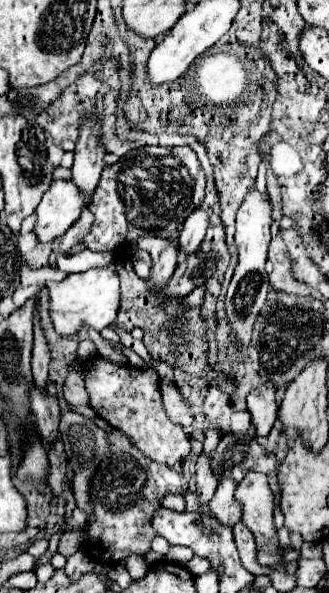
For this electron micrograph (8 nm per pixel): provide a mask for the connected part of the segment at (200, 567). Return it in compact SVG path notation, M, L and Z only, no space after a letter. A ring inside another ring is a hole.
M194 556L189 563L186 564L186 568L193 573L193 575L201 575L210 571L210 563L205 558Z

